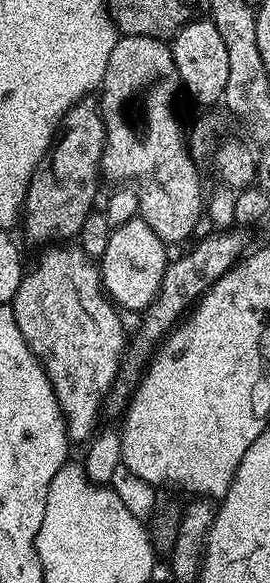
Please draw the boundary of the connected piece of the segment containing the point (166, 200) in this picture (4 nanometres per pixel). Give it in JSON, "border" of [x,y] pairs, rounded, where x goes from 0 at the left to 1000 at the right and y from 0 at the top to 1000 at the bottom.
{"border":[[[548,62],[441,63],[370,149],[393,252],[378,262],[381,307],[493,316],[511,331],[511,365],[611,419],[674,415],[756,374],[756,333],[737,285],[704,268],[696,230],[659,204],[659,161],[674,139],[652,123],[630,79]]]}

